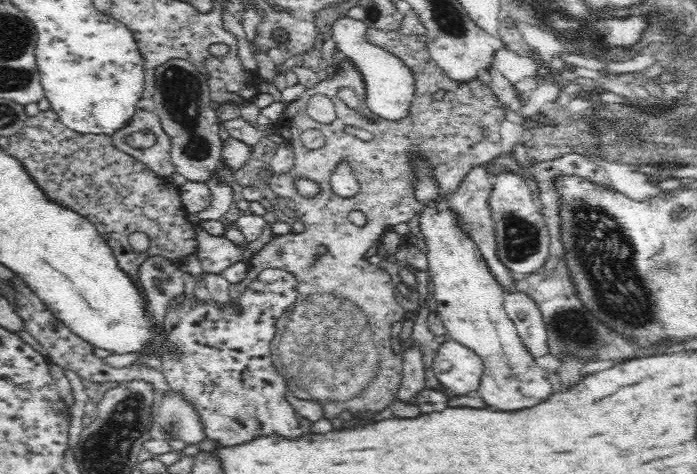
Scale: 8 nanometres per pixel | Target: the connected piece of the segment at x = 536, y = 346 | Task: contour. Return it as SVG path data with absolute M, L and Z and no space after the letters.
M513 289L504 292L501 305L504 314L511 320L518 341L530 357L552 354L538 310L525 294Z

